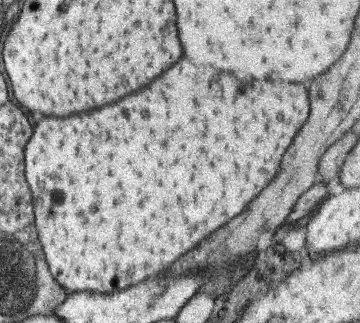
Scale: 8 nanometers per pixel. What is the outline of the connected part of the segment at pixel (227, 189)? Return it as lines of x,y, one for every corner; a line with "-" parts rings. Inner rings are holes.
181,57
171,69
167,69
163,75
153,79
147,87
139,89
135,95
127,95
127,97
111,103
109,111
107,111
107,107
101,107
95,111
85,111
85,113
79,113
75,117
75,121
73,121
73,115
71,117
45,117
45,119
41,119
35,125
31,138
25,147
24,171
26,183
32,193
38,239
51,275
69,293
89,291
106,294
113,292
113,290
125,289
161,274
181,255
191,251
201,239
205,239
209,233
219,229
231,217
239,215
251,203
251,199
259,195
259,191
275,177
285,149
291,145
299,127
303,127
307,115
309,115
309,97
307,97
305,85
301,85
301,83
251,79
251,81
239,85
239,81
235,79
233,73
227,75
215,67
199,67
199,65
193,65
187,57

